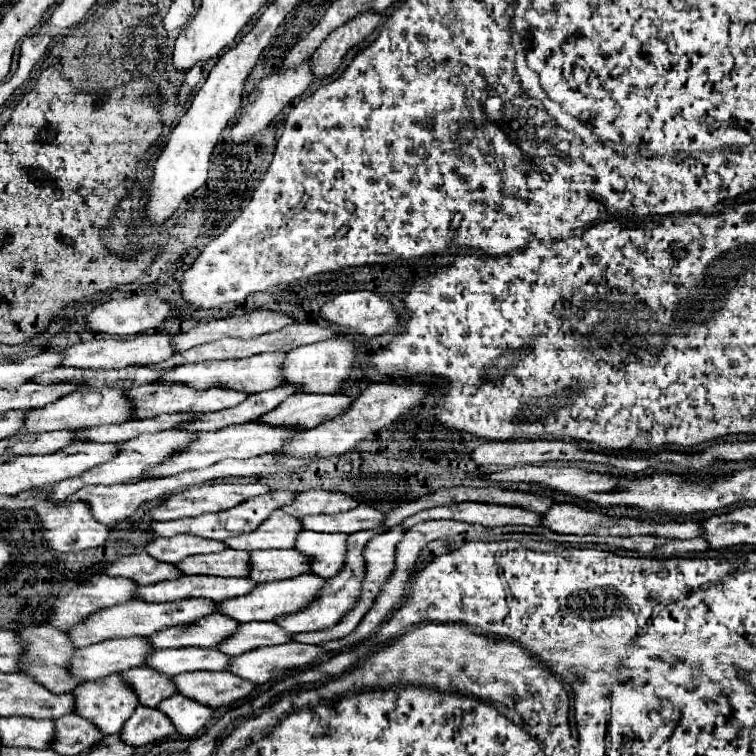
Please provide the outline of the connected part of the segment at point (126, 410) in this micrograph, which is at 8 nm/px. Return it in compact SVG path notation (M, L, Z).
M84 386L80 390L74 390L72 394L58 398L56 402L36 408L36 410L28 410L24 416L24 432L30 434L40 434L40 432L52 432L52 430L80 430L80 428L88 428L88 426L102 426L102 424L118 424L118 422L126 422L132 414L132 402L128 398L124 398L124 394L120 392L122 388L110 388L110 386L102 386L102 388L94 388L94 386Z

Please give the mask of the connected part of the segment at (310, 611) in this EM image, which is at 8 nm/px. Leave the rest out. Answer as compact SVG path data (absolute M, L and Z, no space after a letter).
M382 528L380 530L360 530L352 536L348 536L348 554L346 554L346 560L344 560L344 570L340 570L340 574L336 574L336 578L328 580L328 586L324 586L324 594L320 594L320 598L316 598L316 602L310 602L304 610L300 610L296 614L288 614L286 618L274 618L274 622L278 626L284 626L284 630L288 630L290 634L324 630L324 628L332 628L336 622L340 622L340 618L344 614L348 614L348 610L356 604L360 588L362 588L364 570L366 570L362 550L364 550L366 542L380 532L382 532Z

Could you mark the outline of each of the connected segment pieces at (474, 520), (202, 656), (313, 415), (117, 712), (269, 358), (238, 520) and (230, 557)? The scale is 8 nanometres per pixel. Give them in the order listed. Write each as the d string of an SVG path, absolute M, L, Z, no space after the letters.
M462 502L462 504L450 504L450 506L436 506L430 510L422 510L414 516L408 516L402 526L404 530L412 528L418 522L426 520L456 520L466 524L478 524L484 528L496 528L496 526L538 526L540 516L514 508L514 506L494 506L494 504L478 504L478 502Z
M184 648L184 650L152 650L144 666L150 666L164 676L176 676L182 672L196 672L196 670L226 670L228 662L230 658L216 648L212 650Z
M292 394L270 414L262 414L258 422L270 422L270 426L304 426L304 430L348 410L354 402L348 394Z
M110 674L96 682L84 682L84 684L76 686L70 694L74 698L74 714L80 714L82 718L92 720L92 724L96 724L96 728L102 734L120 734L124 722L130 718L132 710L136 710L136 706L138 706L136 694L122 680L120 674Z
M256 354L254 358L244 360L214 360L214 362L200 362L200 364L184 364L160 374L154 382L164 384L182 384L192 386L196 390L208 390L212 386L224 386L230 390L240 390L246 394L258 394L270 388L280 386L280 364L286 354Z
M272 490L272 494L260 494L260 498L250 498L248 502L242 502L240 506L234 506L232 510L222 510L216 514L202 514L196 518L180 518L180 520L170 520L170 522L150 522L148 532L162 536L162 538L172 538L176 534L192 534L192 536L202 536L202 538L212 538L212 540L226 540L230 536L238 536L238 534L246 534L256 530L256 526L260 526L260 522L264 522L264 518L268 518L268 514L272 514L272 510L290 504L294 498L294 492L288 490Z
M222 550L216 554L204 556L188 556L174 564L182 574L208 574L208 576L222 576L222 578L240 578L248 576L250 570L250 556L244 550Z

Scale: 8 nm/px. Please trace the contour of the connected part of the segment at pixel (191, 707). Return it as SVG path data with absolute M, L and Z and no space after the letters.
M172 694L164 702L160 702L156 706L156 710L166 714L170 718L170 722L174 724L176 732L182 736L188 736L188 738L196 736L198 730L202 730L202 726L206 726L206 722L212 718L212 708L200 706L200 704L184 698L182 694Z

